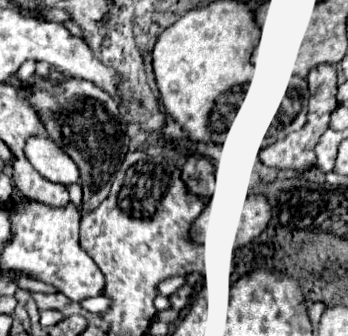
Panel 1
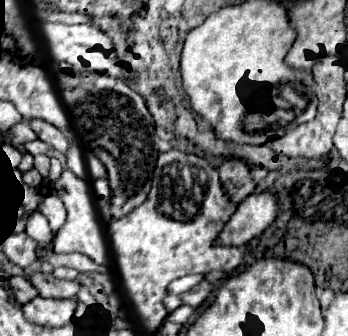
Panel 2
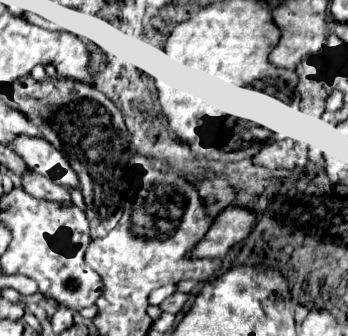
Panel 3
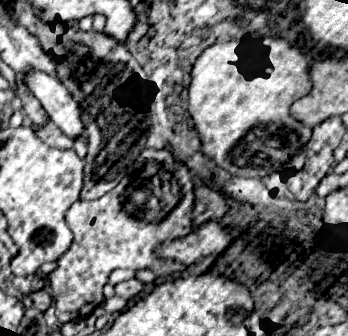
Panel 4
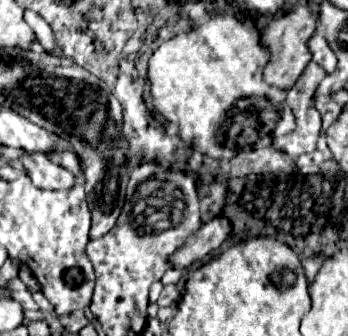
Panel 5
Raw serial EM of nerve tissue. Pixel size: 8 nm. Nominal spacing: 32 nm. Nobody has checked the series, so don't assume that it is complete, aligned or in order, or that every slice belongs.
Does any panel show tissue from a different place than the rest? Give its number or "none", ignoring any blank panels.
none

